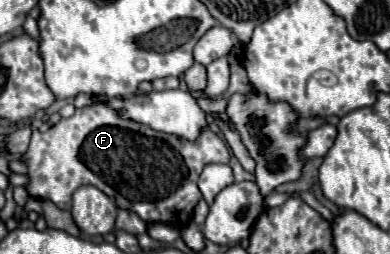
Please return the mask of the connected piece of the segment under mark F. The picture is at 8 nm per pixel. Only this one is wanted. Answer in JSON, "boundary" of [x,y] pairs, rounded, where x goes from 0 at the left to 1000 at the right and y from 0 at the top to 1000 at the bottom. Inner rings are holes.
{"boundary":[[[246,402],[236,417],[195,433],[195,449],[179,465],[159,465],[149,488],[138,488],[118,520],[87,512],[77,583],[62,606],[62,630],[72,646],[77,724],[67,732],[67,748],[77,772],[92,772],[103,787],[128,780],[149,819],[179,827],[190,748],[215,724],[236,724],[256,740],[303,819],[349,835],[374,882],[415,874],[467,906],[477,874],[492,858],[497,811],[518,780],[503,732],[518,661],[549,638],[579,646],[590,630],[590,598],[579,559],[533,496],[528,512],[518,512],[518,528],[497,559],[467,559],[467,543],[446,543],[446,528],[415,528],[369,488],[318,472],[267,402]]]}

